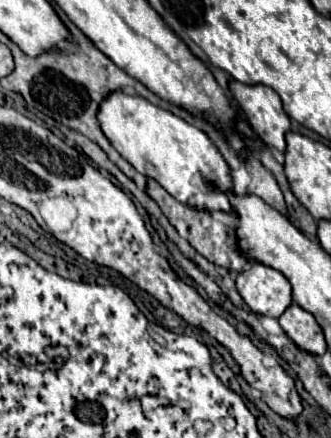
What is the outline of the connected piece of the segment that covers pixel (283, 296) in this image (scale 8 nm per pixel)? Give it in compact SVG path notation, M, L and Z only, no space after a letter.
M251 261L247 271L237 275L237 291L253 313L281 317L291 305L291 283L273 267Z

